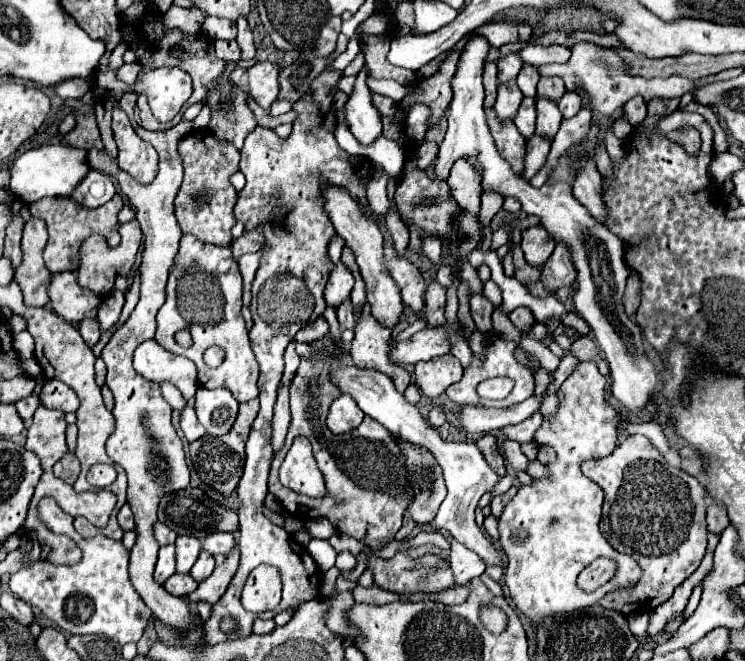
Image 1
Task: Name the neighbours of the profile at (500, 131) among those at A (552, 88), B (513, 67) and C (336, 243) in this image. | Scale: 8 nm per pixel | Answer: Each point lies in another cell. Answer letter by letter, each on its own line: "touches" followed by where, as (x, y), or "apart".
A: apart
B: apart
C: apart

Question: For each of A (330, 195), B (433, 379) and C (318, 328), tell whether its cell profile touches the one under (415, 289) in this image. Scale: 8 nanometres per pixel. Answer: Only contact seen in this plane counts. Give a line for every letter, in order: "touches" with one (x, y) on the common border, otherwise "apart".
A: touches (395, 283)
B: apart
C: apart

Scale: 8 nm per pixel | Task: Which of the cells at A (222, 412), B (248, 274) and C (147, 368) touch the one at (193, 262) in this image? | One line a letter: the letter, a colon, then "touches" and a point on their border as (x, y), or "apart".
A: touches (224, 388)
B: touches (241, 281)
C: touches (180, 355)

